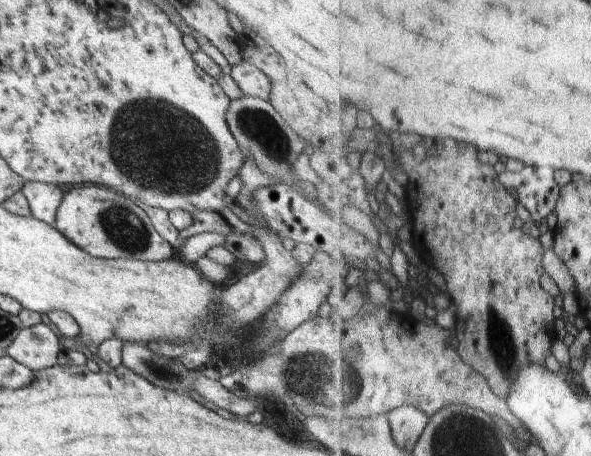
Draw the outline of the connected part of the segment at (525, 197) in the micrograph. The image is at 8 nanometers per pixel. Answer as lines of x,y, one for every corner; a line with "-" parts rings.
526,165
521,171
506,170
501,180
509,188
517,189
522,204
531,211
536,223
558,210
563,186
557,180
555,168

